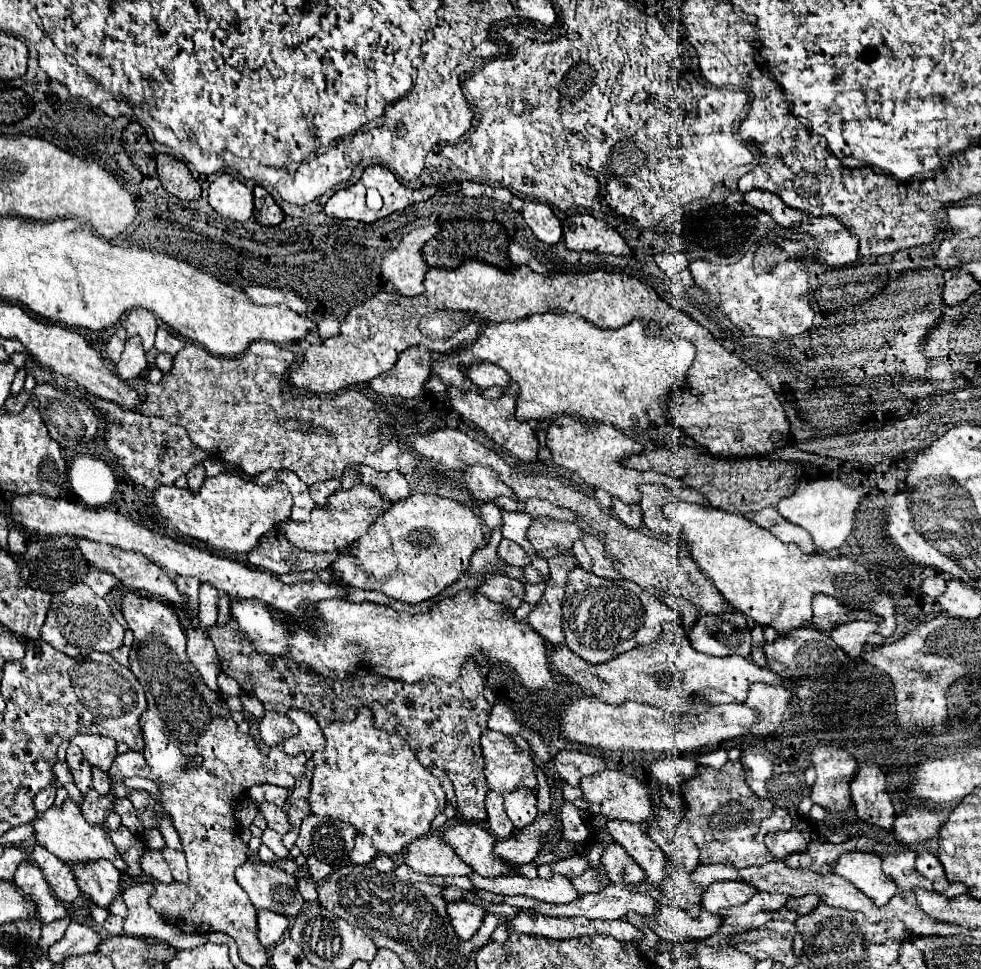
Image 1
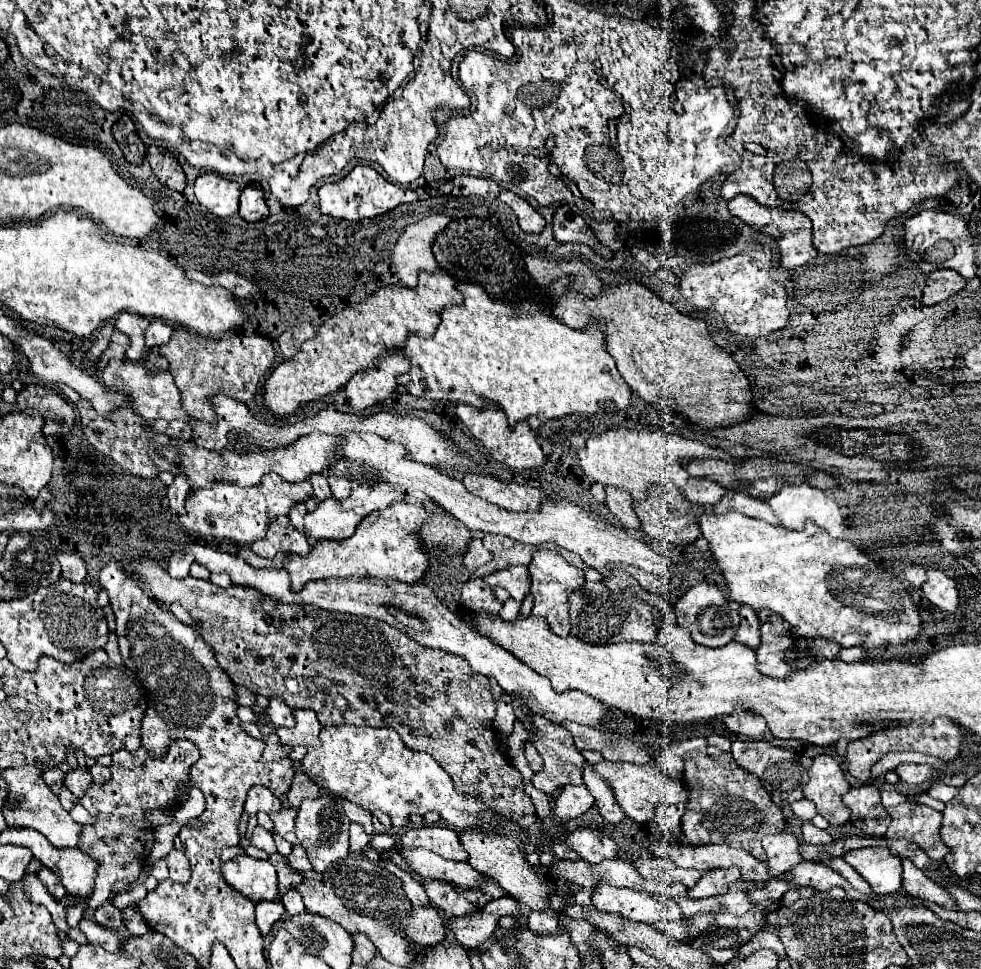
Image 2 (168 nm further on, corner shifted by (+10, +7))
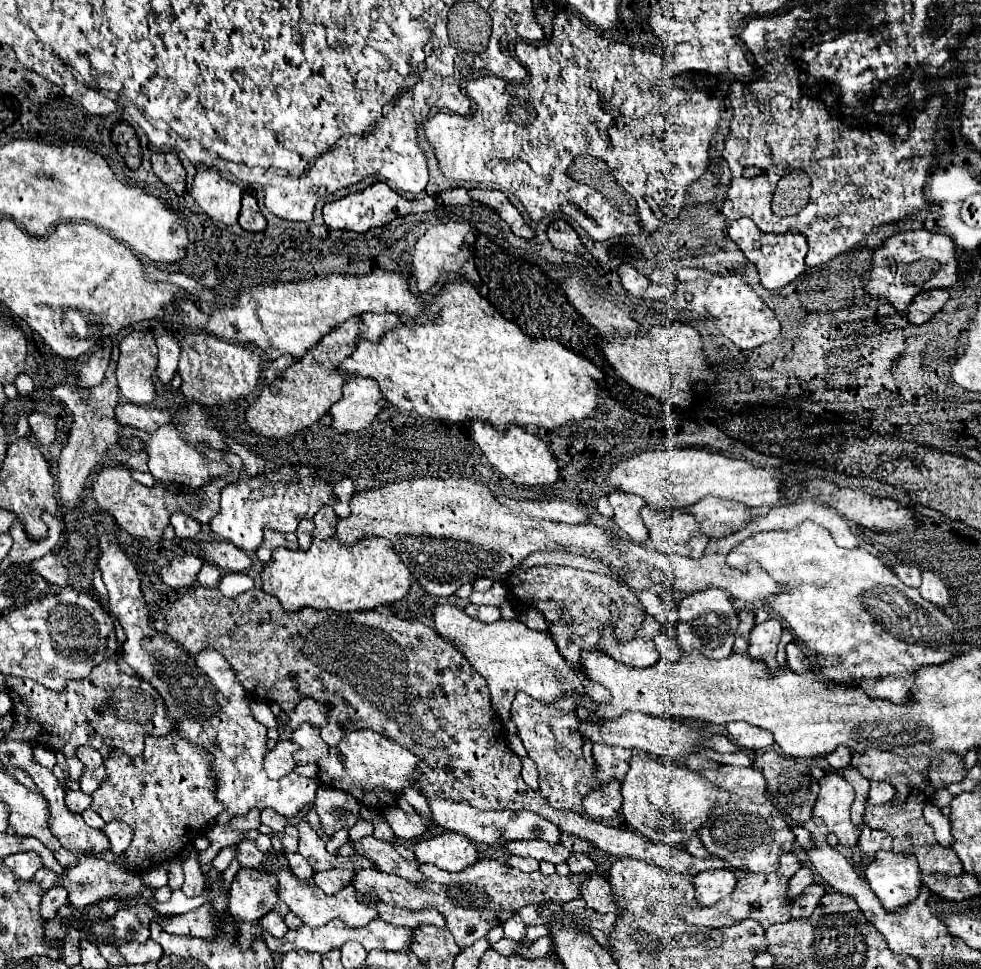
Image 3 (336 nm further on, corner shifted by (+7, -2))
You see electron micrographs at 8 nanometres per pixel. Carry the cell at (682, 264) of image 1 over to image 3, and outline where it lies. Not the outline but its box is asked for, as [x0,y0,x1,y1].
[618,263,652,297]

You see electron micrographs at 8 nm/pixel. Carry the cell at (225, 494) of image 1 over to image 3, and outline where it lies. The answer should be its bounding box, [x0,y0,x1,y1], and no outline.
[210,467,354,553]

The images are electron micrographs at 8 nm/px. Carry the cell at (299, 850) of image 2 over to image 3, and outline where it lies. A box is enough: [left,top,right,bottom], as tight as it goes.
[286,853,314,879]

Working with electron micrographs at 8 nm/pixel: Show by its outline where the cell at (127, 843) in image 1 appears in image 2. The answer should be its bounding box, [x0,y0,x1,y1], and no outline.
[79,740,199,908]

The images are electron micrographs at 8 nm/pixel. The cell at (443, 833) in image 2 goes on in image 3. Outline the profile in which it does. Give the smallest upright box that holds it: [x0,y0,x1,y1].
[414,831,478,871]

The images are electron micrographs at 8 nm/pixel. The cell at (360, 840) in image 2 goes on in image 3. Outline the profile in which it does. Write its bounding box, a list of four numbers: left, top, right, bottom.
[350,819,372,841]

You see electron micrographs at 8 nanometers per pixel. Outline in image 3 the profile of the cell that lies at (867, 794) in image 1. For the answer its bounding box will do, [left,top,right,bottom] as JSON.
[858,825,892,859]

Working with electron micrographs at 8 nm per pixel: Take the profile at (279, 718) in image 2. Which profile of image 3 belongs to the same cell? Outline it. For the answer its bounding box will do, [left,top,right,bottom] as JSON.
[288,699,326,729]

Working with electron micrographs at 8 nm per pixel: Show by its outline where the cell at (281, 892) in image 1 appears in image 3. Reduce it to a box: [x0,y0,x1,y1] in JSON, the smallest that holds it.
[228,867,276,923]

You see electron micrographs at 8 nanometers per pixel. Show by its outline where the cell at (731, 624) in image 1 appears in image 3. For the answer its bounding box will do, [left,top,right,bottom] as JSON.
[676,587,738,659]

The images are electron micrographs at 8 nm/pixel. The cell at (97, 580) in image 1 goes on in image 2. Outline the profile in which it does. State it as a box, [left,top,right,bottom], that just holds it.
[57,552,87,582]

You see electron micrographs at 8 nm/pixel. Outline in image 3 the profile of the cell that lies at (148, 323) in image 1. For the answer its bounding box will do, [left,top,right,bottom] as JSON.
[118,329,158,403]

